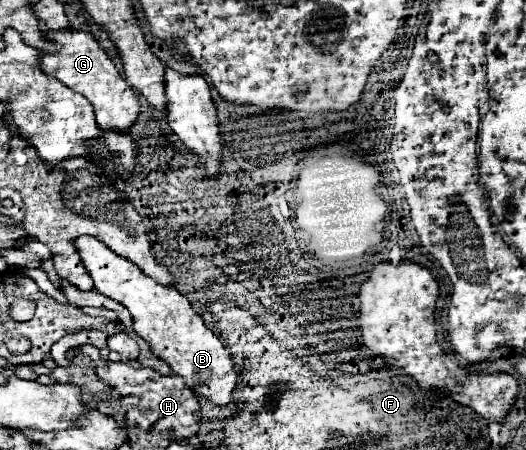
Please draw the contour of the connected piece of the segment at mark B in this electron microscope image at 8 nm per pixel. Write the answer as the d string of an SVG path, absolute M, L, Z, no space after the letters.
M82 236L74 242L78 252L82 254L84 266L94 280L94 288L124 304L134 320L134 330L140 338L146 340L152 354L164 360L172 372L188 382L188 388L198 396L208 400L214 406L226 406L232 400L232 390L236 386L236 372L230 360L230 352L222 342L204 326L202 318L192 310L186 296L182 296L176 288L166 288L148 278L136 264L116 256L106 244L96 238Z

